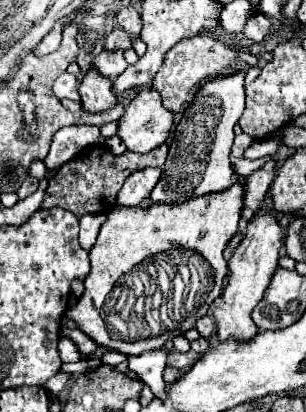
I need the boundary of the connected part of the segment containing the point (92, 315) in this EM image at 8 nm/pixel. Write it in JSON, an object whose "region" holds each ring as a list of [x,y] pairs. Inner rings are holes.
{"region":[[[236,179],[230,185],[230,189],[222,191],[222,193],[210,193],[206,197],[196,197],[182,205],[150,203],[148,207],[122,207],[122,205],[114,207],[106,215],[106,221],[98,233],[98,239],[90,249],[92,271],[84,279],[86,289],[80,297],[80,303],[74,309],[68,309],[66,317],[74,319],[78,323],[78,329],[84,331],[86,335],[90,335],[98,345],[120,351],[124,355],[140,355],[144,351],[158,349],[158,347],[166,345],[168,341],[172,341],[176,335],[182,335],[184,331],[194,327],[194,321],[206,316],[212,301],[222,293],[222,287],[224,287],[228,275],[228,263],[224,259],[224,249],[226,249],[228,241],[234,237],[234,233],[238,231],[238,221],[240,221],[240,213],[242,213],[242,205],[244,205],[244,193],[246,193],[244,181]],[[184,248],[185,250],[198,251],[210,263],[210,267],[214,269],[214,285],[212,285],[212,293],[208,293],[203,304],[202,297],[200,297],[198,303],[201,307],[196,309],[196,313],[188,313],[188,311],[192,311],[192,307],[190,307],[178,315],[176,311],[170,311],[170,277],[168,275],[158,277],[158,273],[154,273],[152,257],[158,253],[180,251]]]}

